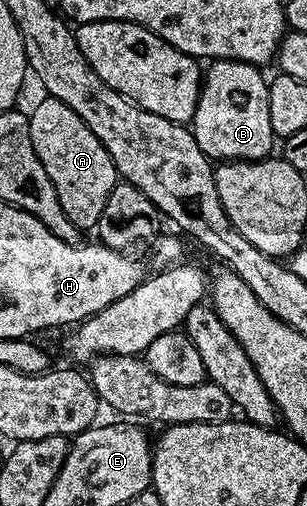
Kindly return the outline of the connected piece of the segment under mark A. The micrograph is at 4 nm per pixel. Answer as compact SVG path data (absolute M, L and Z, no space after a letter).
M45 96L44 101L37 103L28 113L30 123L30 143L34 143L34 151L38 151L38 159L42 159L42 167L46 167L46 175L50 175L50 183L54 183L54 191L58 191L58 203L62 203L62 211L70 215L70 223L74 223L81 231L95 230L98 219L102 215L102 207L106 207L106 199L110 199L110 191L118 184L118 174L106 147L98 143L94 131L66 107L58 99Z

